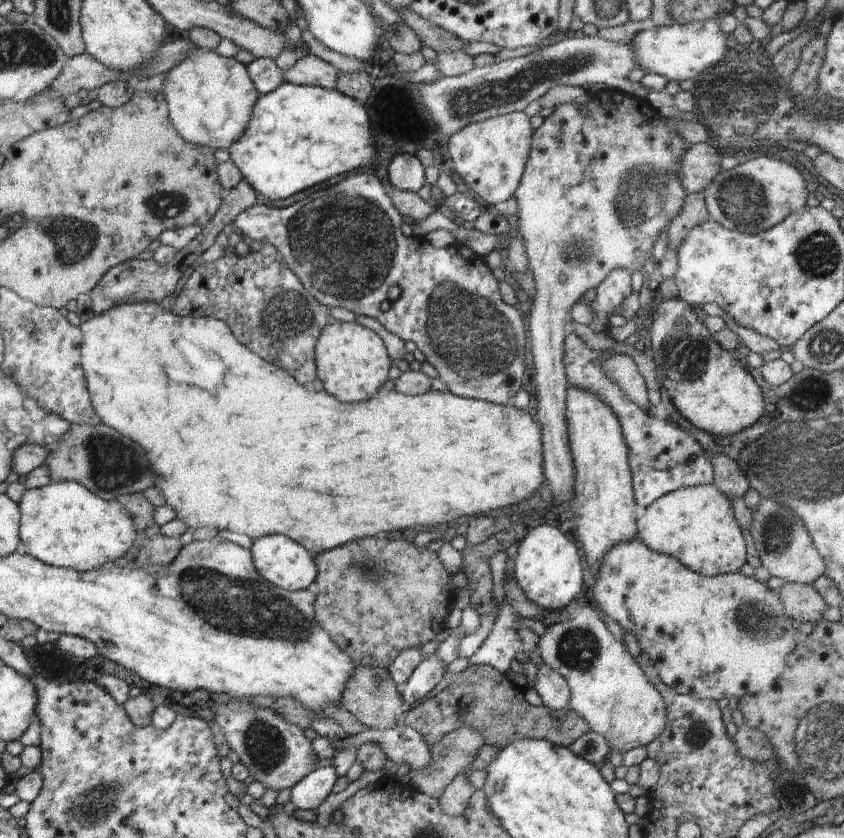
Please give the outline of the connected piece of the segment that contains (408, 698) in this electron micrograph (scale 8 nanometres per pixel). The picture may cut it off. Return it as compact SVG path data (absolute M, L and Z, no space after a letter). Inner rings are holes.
M436 653L420 662L401 691L406 706L416 702L418 698L424 698L428 692L432 692L434 688L440 685L444 674L447 672L447 667L448 665Z

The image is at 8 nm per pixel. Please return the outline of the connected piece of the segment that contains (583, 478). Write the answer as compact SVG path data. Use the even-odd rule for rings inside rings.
M568 383L566 422L568 444L575 470L573 500L576 518L570 526L582 544L586 566L598 570L605 554L620 543L630 543L638 538L629 452L621 426L612 409L591 391L572 387Z

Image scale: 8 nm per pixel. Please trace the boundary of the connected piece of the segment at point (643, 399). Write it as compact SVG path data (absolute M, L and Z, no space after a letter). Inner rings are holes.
M611 352L607 360L603 361L606 376L620 385L625 397L628 397L642 410L649 412L651 407L648 401L646 382L638 371L636 363L627 355Z

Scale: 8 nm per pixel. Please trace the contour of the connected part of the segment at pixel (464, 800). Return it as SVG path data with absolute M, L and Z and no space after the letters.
M462 771L454 777L452 783L439 797L439 805L448 816L458 816L466 810L468 801L475 791L472 783L470 783L470 773Z

